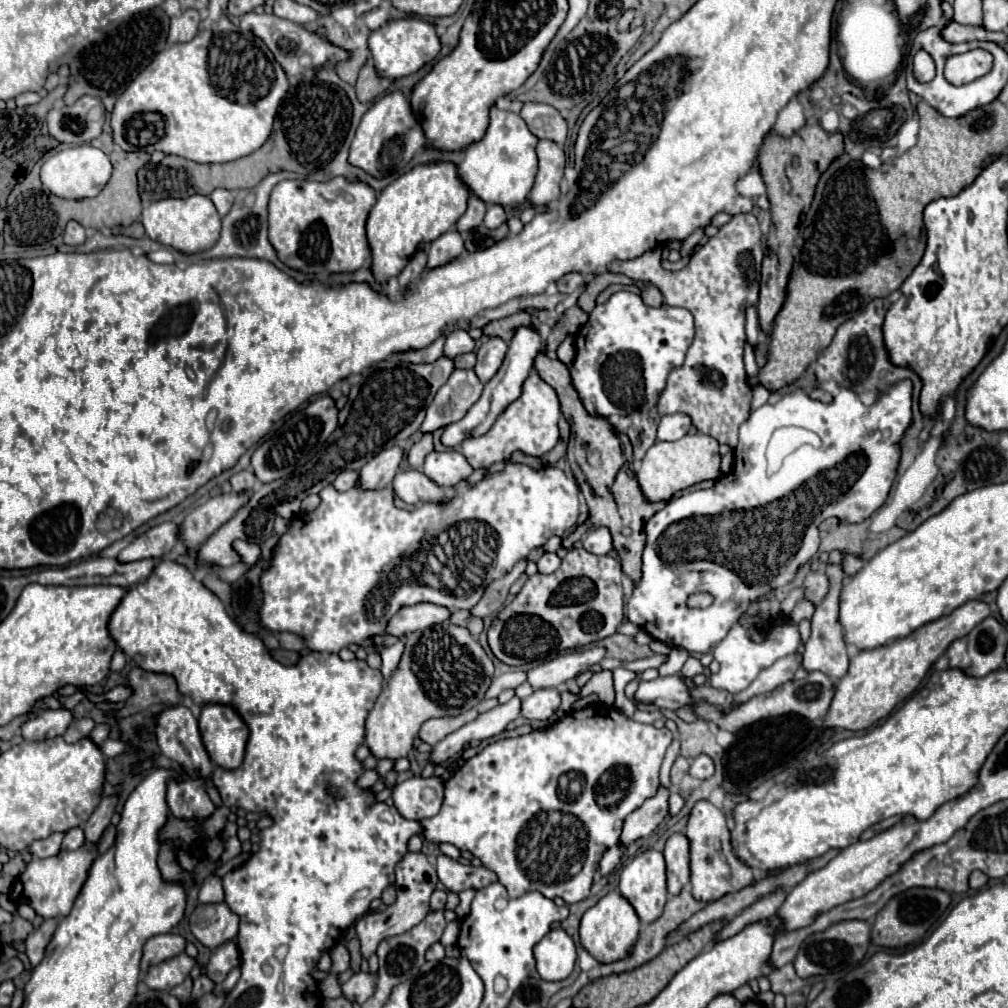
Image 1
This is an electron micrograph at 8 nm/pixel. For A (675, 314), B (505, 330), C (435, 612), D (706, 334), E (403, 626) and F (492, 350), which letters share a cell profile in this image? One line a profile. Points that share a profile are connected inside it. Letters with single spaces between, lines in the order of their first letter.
A
B
C E
D
F

